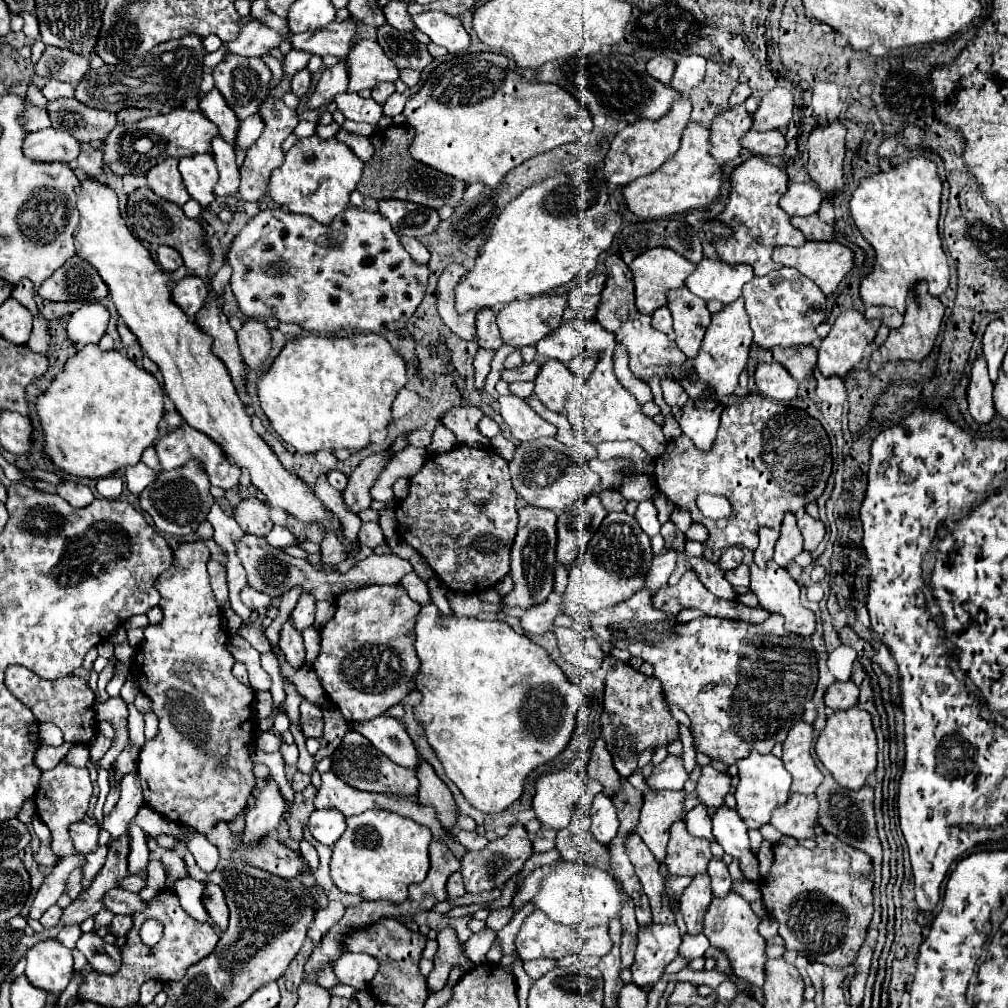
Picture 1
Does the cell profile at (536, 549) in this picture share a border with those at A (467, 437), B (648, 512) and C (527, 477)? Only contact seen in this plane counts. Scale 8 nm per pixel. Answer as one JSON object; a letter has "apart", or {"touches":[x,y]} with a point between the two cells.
{"A":"apart","B":"apart","C":{"touches":[540,507]}}

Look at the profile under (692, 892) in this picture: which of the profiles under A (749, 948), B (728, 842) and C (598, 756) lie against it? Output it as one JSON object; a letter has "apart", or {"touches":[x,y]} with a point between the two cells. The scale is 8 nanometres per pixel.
{"A":{"touches":[704,914]},"B":"apart","C":"apart"}

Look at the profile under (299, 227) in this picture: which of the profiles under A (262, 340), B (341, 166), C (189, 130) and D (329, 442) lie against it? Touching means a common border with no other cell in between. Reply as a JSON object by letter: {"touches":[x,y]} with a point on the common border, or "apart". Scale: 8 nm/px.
{"A":{"touches":[257,319]},"B":{"touches":[312,216]},"C":"apart","D":{"touches":[318,335]}}

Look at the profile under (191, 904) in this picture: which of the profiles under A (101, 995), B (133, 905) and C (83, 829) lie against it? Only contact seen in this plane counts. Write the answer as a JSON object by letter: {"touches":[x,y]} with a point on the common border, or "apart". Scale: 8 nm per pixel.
{"A":{"touches":[186,910]},"B":"apart","C":"apart"}

